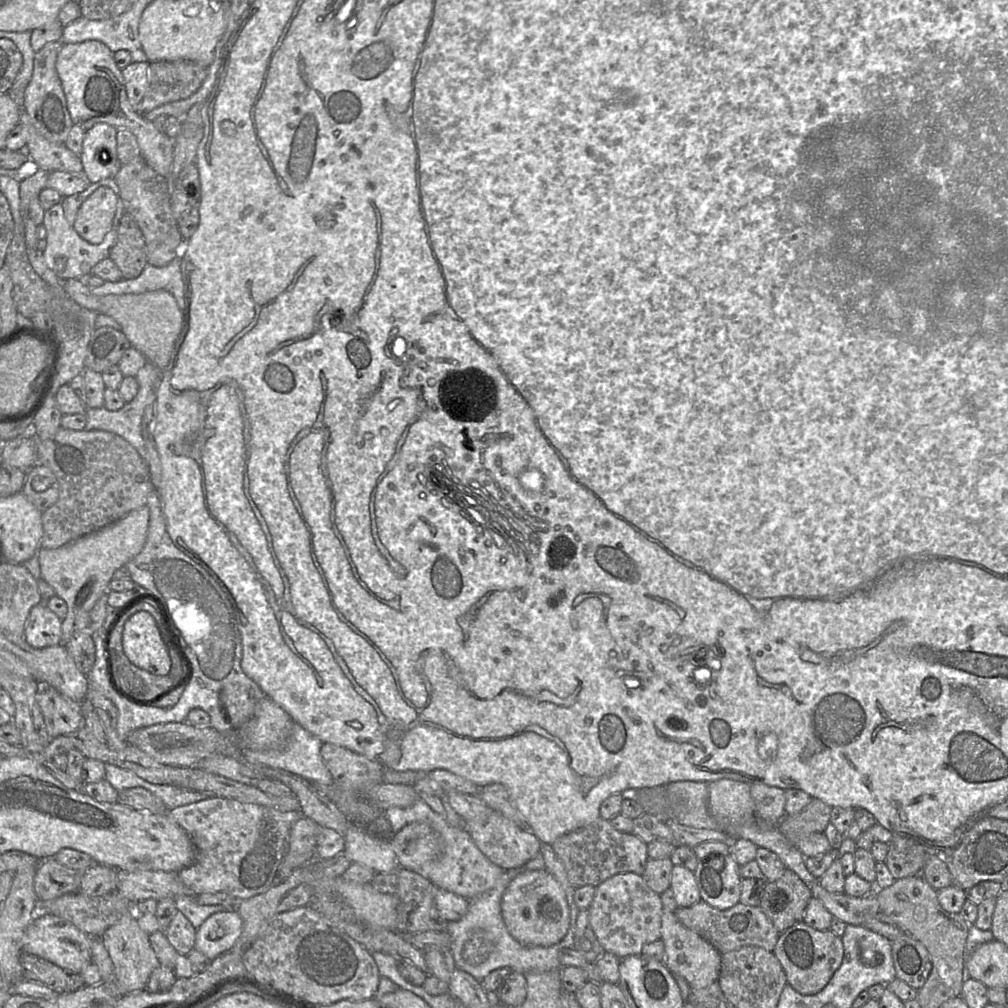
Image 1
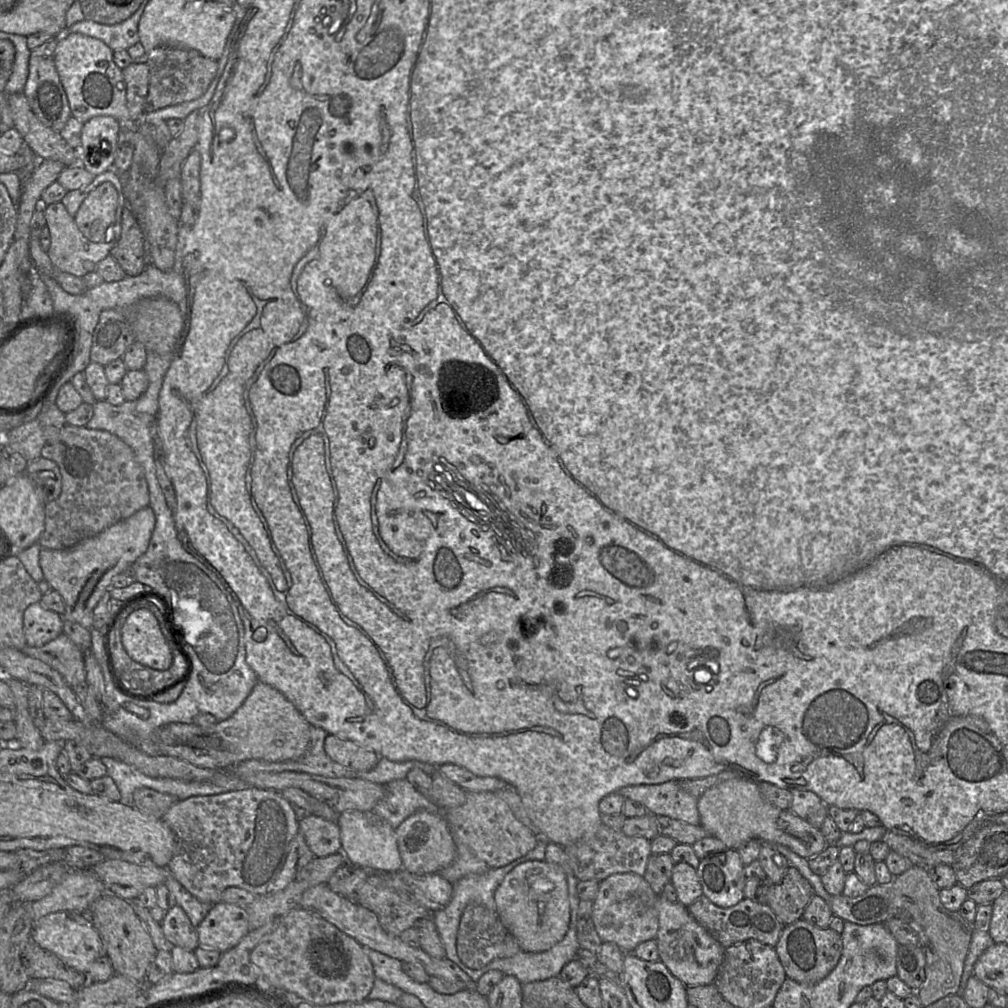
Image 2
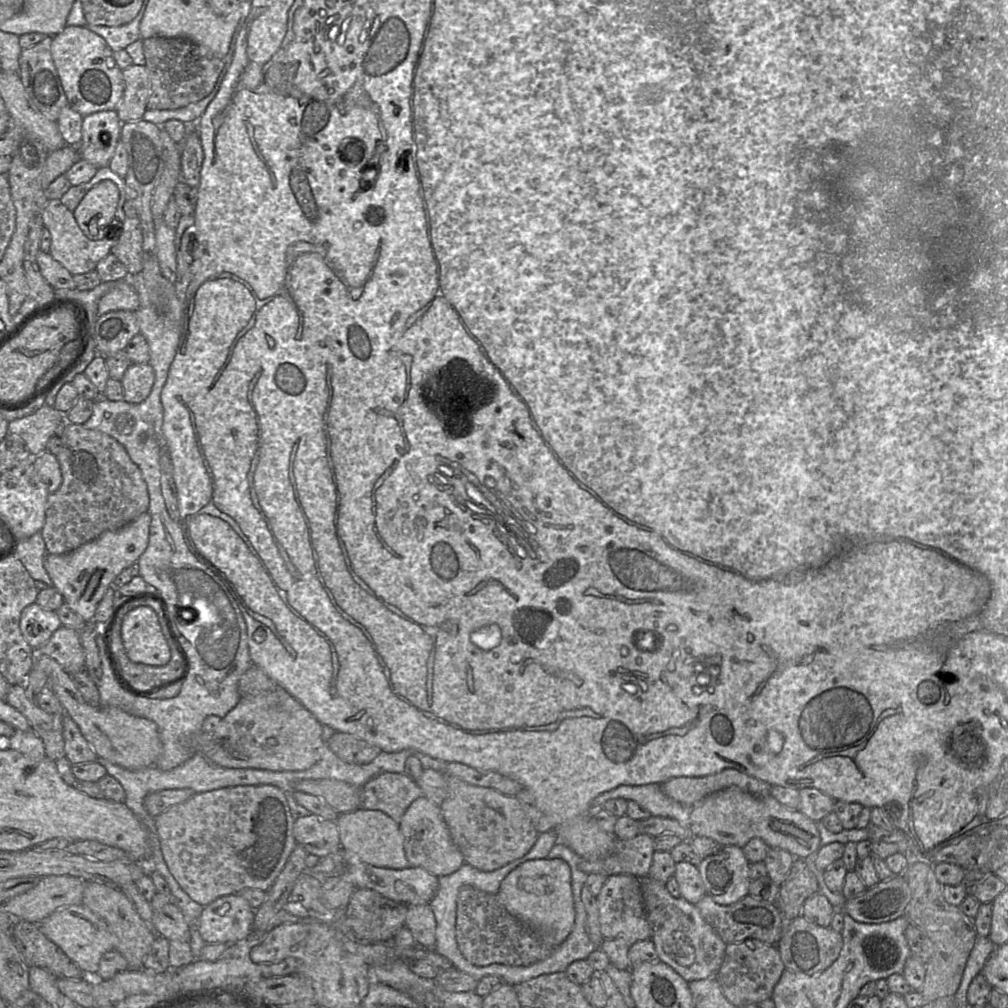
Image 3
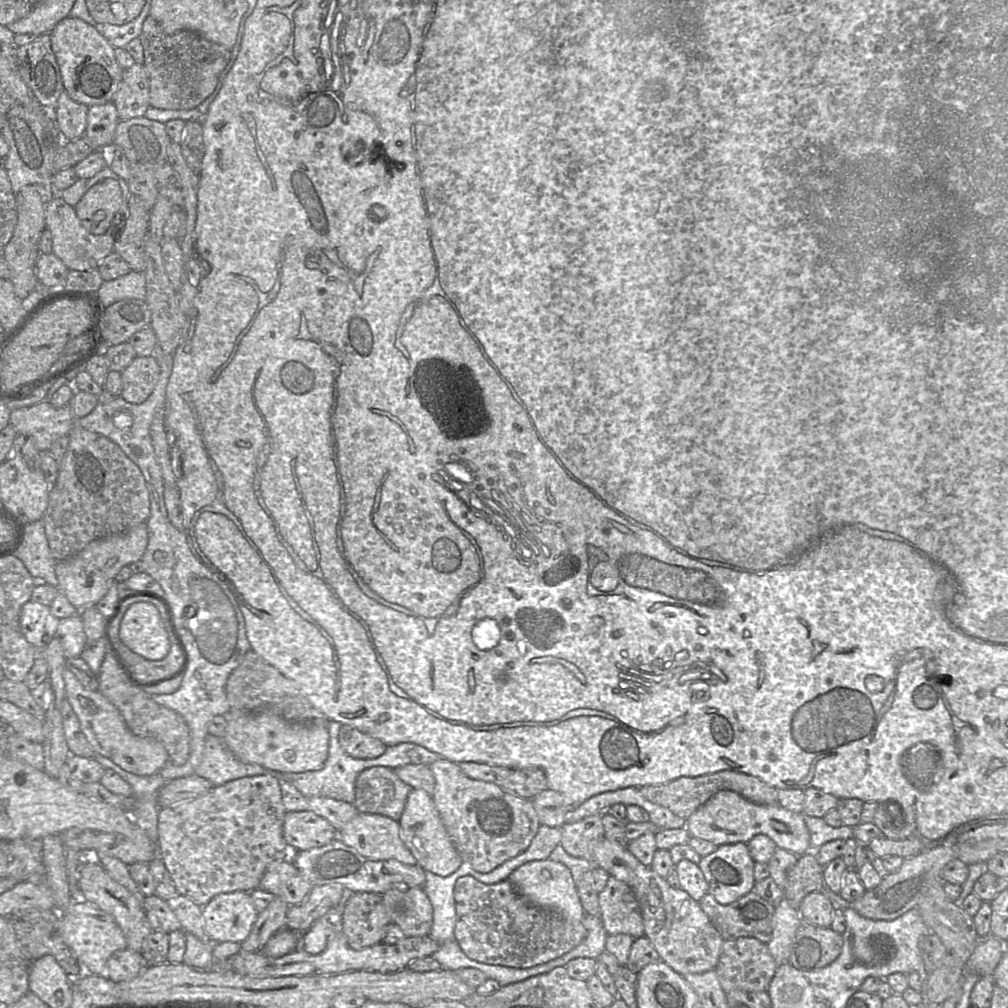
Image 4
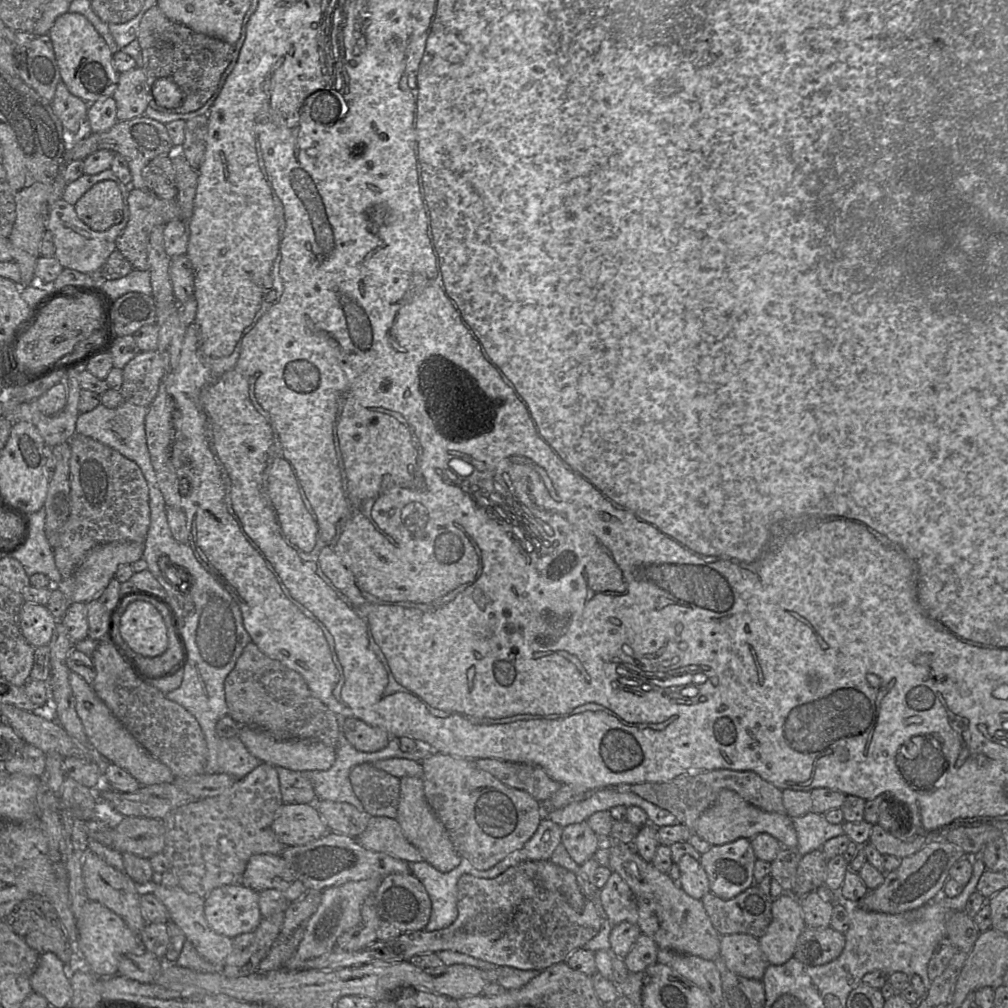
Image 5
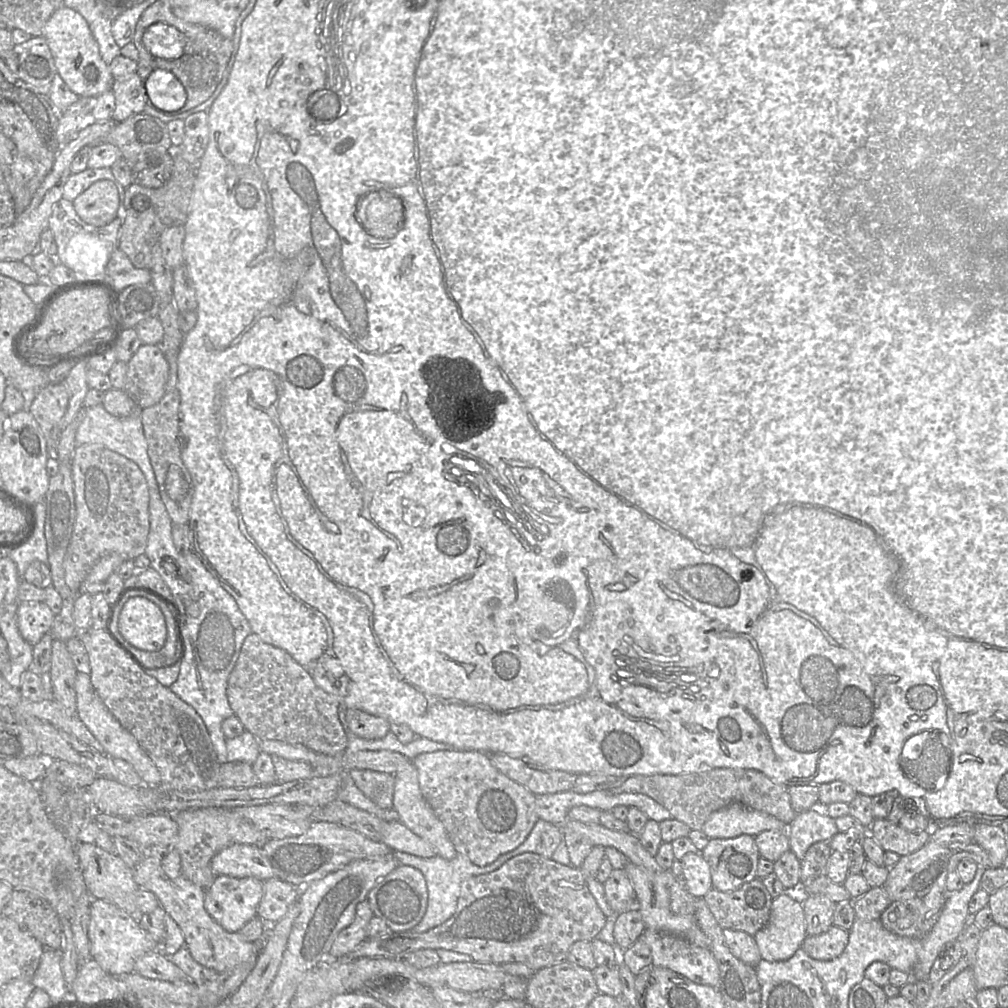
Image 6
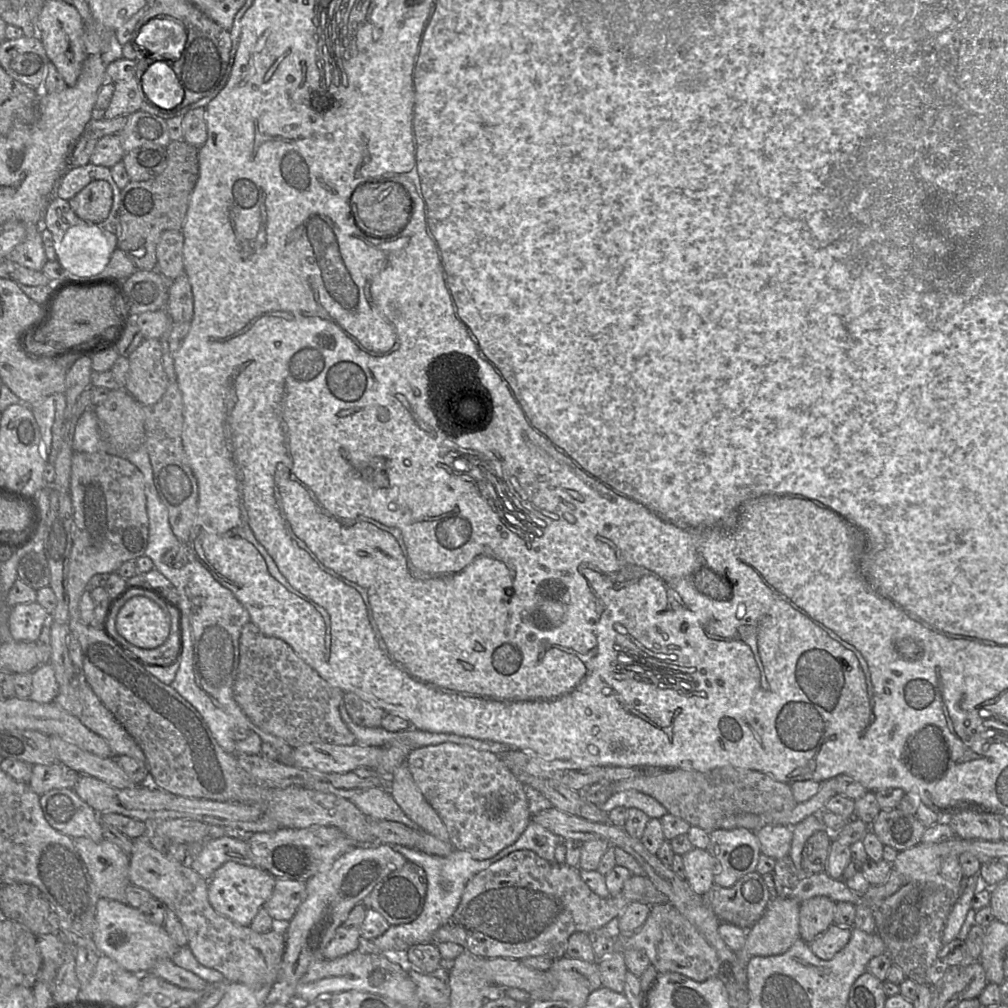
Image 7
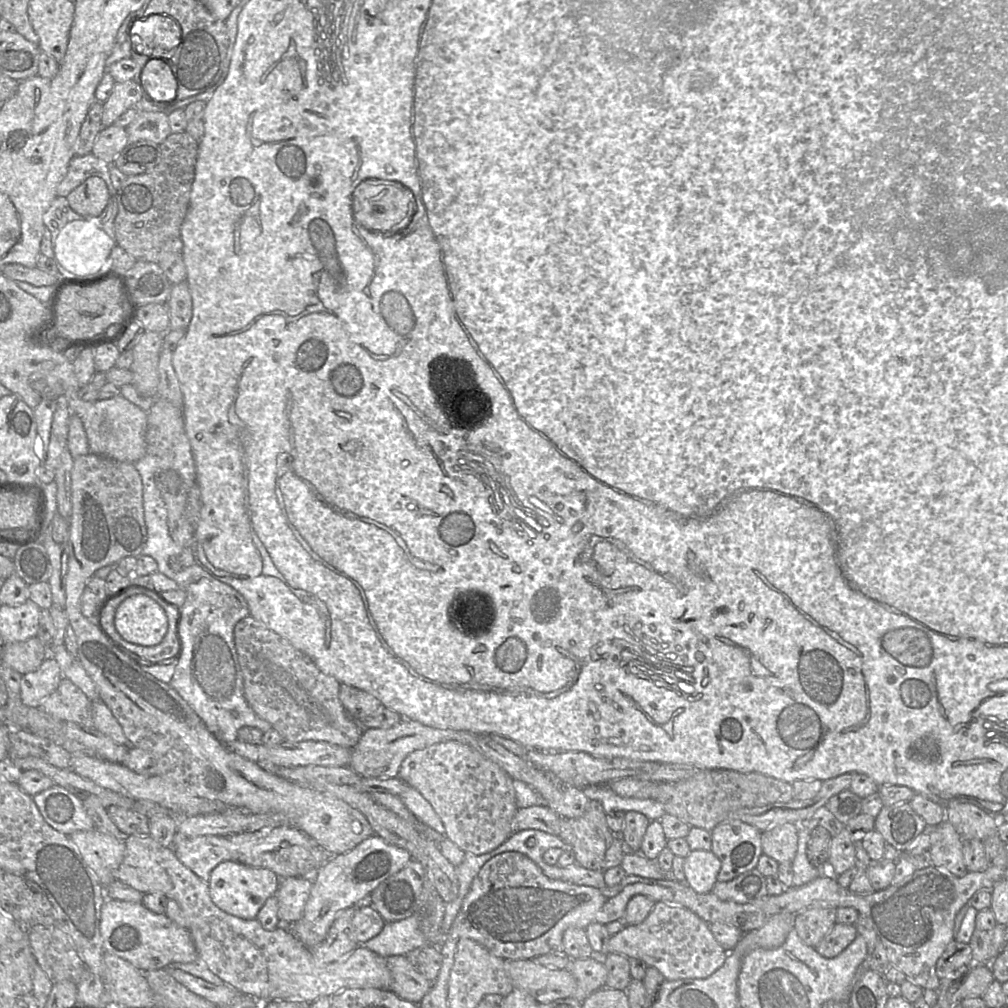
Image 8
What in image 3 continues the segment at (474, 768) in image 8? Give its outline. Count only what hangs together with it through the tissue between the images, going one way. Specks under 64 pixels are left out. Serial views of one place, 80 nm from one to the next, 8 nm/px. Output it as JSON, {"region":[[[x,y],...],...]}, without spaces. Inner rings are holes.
{"region":[[[445,774],[448,795],[439,808],[450,831],[451,838],[463,855],[464,862],[481,871],[489,872],[523,857],[535,844],[538,832],[514,796],[506,796],[495,789],[468,784]]]}

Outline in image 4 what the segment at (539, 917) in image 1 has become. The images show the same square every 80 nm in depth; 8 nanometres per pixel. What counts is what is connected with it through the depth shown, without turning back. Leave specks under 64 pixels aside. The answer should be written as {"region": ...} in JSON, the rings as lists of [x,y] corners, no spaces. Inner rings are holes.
{"region":[[[550,859],[530,861],[514,870],[509,875],[508,880],[517,893],[531,905],[554,913],[569,923],[577,924],[581,922],[585,911],[571,871],[564,864]]]}

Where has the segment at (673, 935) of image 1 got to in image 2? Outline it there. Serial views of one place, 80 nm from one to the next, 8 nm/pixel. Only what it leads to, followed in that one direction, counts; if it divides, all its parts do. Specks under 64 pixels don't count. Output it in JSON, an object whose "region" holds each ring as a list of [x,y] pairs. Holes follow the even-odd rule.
{"region":[[[658,895],[656,900],[659,929],[656,935],[659,960],[686,987],[714,983],[724,957],[724,948],[689,913],[687,907]]]}

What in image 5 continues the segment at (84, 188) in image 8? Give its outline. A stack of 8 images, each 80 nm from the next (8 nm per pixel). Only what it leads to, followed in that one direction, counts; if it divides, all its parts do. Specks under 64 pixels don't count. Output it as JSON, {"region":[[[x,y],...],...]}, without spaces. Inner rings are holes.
{"region":[[[113,180],[94,184],[74,205],[78,218],[90,229],[103,232],[121,222],[123,199]]]}

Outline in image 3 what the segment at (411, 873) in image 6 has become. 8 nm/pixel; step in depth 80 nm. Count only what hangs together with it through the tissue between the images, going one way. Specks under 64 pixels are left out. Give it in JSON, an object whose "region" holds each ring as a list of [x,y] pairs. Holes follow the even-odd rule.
{"region":[[[429,904],[408,905],[404,927],[411,931],[417,946],[434,949],[436,921]]]}

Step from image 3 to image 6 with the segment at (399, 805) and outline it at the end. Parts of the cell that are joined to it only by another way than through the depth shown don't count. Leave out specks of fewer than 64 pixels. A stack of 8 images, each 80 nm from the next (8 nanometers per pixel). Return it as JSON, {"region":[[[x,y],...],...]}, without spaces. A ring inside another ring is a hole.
{"region":[[[352,769],[349,775],[361,792],[383,809],[393,808],[394,775],[372,770]]]}

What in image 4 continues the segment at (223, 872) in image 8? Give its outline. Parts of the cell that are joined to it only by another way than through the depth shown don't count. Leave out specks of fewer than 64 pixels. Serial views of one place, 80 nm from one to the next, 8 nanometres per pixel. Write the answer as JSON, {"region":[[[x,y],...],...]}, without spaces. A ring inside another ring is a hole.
{"region":[[[246,891],[220,893],[202,907],[204,928],[212,942],[244,942],[258,914]]]}

